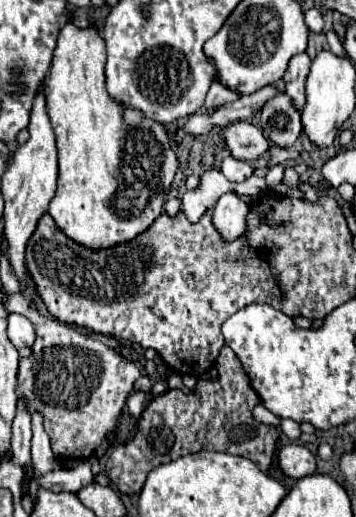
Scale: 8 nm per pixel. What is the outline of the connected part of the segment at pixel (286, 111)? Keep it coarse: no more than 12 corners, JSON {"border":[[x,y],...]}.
{"border":[[284,92],[260,116],[264,136],[290,148],[302,132],[300,112]]}

